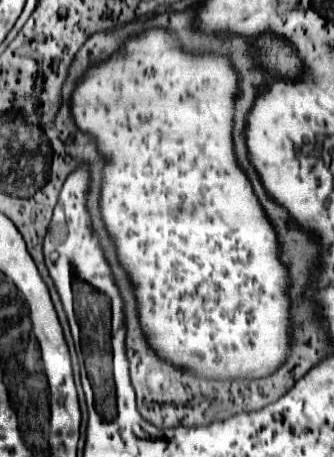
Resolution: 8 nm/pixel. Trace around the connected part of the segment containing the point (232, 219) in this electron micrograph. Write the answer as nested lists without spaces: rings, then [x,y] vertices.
[[[148,30],[148,32],[142,32],[134,38],[128,38],[122,52],[112,56],[108,62],[104,62],[102,66],[98,66],[96,70],[90,68],[84,76],[84,80],[78,84],[76,92],[74,92],[74,100],[72,100],[72,114],[76,118],[76,124],[78,128],[86,130],[86,132],[92,132],[98,142],[100,142],[100,150],[108,156],[108,164],[106,164],[106,170],[104,170],[104,192],[101,192],[100,207],[102,209],[102,216],[105,226],[108,230],[110,237],[114,240],[115,244],[118,244],[118,252],[120,252],[120,260],[124,264],[124,268],[128,270],[132,282],[136,284],[136,294],[138,294],[138,300],[140,300],[140,324],[142,324],[142,330],[148,338],[148,344],[166,360],[174,362],[174,364],[182,364],[184,368],[188,370],[196,370],[196,374],[204,374],[206,378],[260,378],[260,376],[268,376],[272,374],[288,356],[288,324],[290,324],[290,302],[288,302],[288,296],[286,296],[286,272],[278,260],[278,252],[276,252],[276,238],[274,238],[274,232],[272,232],[272,226],[268,222],[268,218],[264,218],[264,212],[262,208],[258,206],[256,202],[256,196],[252,194],[252,188],[250,188],[250,182],[248,178],[242,174],[242,170],[238,168],[236,164],[236,158],[234,158],[234,152],[232,152],[232,110],[234,110],[234,100],[238,96],[238,84],[236,84],[236,74],[232,70],[232,64],[228,58],[218,58],[218,55],[213,53],[197,55],[192,54],[184,50],[177,40],[176,34],[170,32],[170,30]]]

